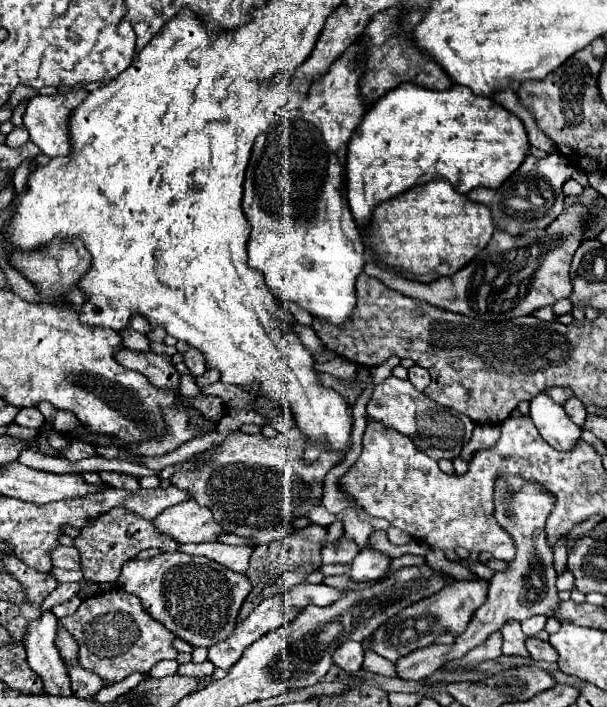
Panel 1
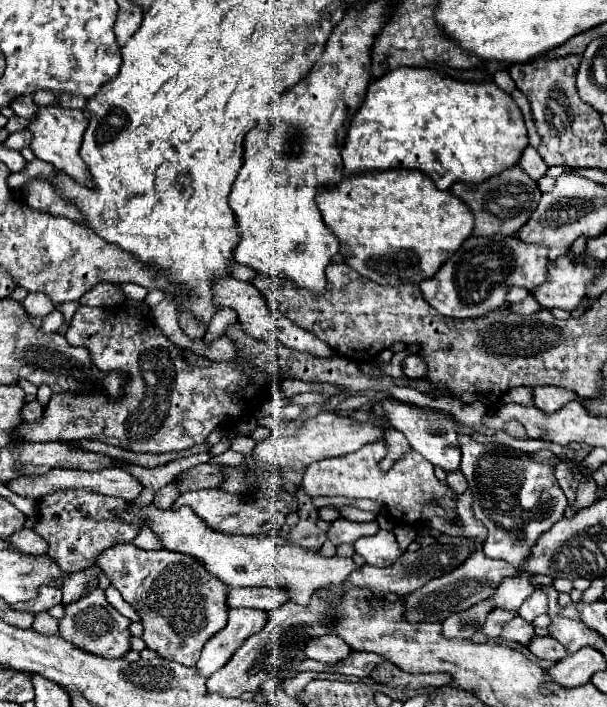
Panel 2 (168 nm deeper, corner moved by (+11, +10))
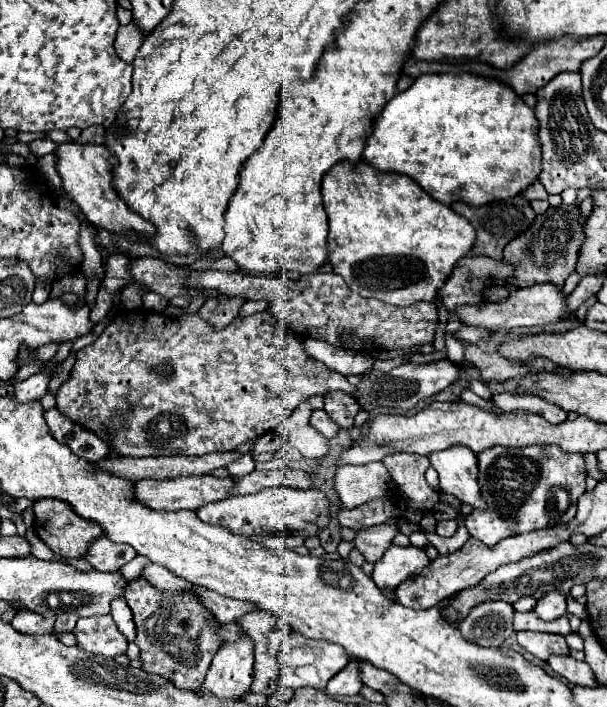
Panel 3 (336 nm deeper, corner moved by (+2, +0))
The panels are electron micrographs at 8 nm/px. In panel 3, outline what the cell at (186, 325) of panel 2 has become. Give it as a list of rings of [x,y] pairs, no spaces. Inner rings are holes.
[[[211,296],[205,300],[205,304],[201,306],[199,314],[213,324],[213,328],[223,328],[227,324],[231,324],[237,314],[239,308],[245,304],[245,298],[241,296]]]

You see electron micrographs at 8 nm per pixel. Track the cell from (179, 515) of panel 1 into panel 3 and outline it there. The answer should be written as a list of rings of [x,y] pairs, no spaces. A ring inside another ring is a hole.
[[[263,488],[249,496],[231,496],[217,504],[205,504],[197,510],[197,516],[213,526],[229,528],[233,534],[251,538],[273,550],[295,550],[305,544],[307,538],[317,536],[329,526],[329,500],[319,490],[293,490],[293,488]]]

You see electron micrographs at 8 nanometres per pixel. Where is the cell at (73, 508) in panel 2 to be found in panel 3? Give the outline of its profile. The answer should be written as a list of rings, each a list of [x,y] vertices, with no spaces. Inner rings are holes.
[[[43,498],[43,500],[35,500],[33,502],[33,512],[35,512],[35,524],[33,524],[33,530],[35,534],[53,550],[57,552],[59,556],[63,558],[83,558],[89,544],[99,538],[103,532],[101,528],[97,528],[93,522],[77,516],[69,504],[65,502],[59,502],[55,498]]]

